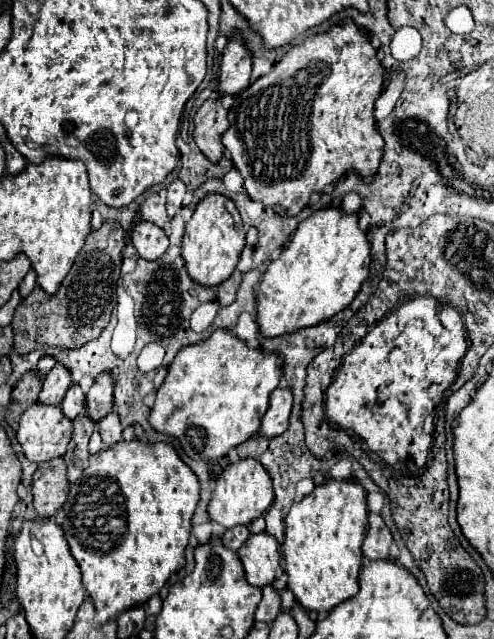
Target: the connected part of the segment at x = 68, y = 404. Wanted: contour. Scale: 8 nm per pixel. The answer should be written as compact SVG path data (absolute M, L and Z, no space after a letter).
M72 385L66 391L66 397L60 403L60 407L68 415L68 419L74 419L74 417L82 415L82 411L86 409L86 397L84 397L84 391L80 389L80 385Z

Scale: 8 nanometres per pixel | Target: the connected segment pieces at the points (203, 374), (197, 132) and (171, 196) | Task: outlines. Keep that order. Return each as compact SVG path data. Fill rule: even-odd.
M228 329L214 331L208 339L188 345L174 357L162 387L156 393L156 403L148 417L150 425L160 433L178 437L182 449L192 459L224 457L228 449L244 443L258 433L260 419L268 409L270 393L278 387L282 379L282 367L278 365L278 357L278 353L266 349L250 349Z
M208 99L194 115L194 141L202 149L202 153L210 161L218 161L222 157L224 145L220 143L220 135L228 129L228 111L222 101Z
M174 179L168 189L166 189L166 209L168 209L168 215L172 217L176 209L182 207L182 199L186 195L186 185L180 181L180 179Z

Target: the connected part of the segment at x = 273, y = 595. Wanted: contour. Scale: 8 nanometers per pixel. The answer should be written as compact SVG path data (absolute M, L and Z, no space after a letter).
M274 585L262 587L262 603L256 609L256 621L272 621L282 611L282 597Z

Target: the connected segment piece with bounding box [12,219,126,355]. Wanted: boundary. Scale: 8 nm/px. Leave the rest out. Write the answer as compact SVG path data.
M114 219L104 221L100 229L86 237L82 251L54 295L48 295L42 287L36 287L26 299L22 299L12 319L16 351L24 355L32 349L40 349L42 345L60 345L72 349L82 347L82 343L98 337L108 325L112 309L116 307L116 281L120 277L124 245L126 239L120 223Z

